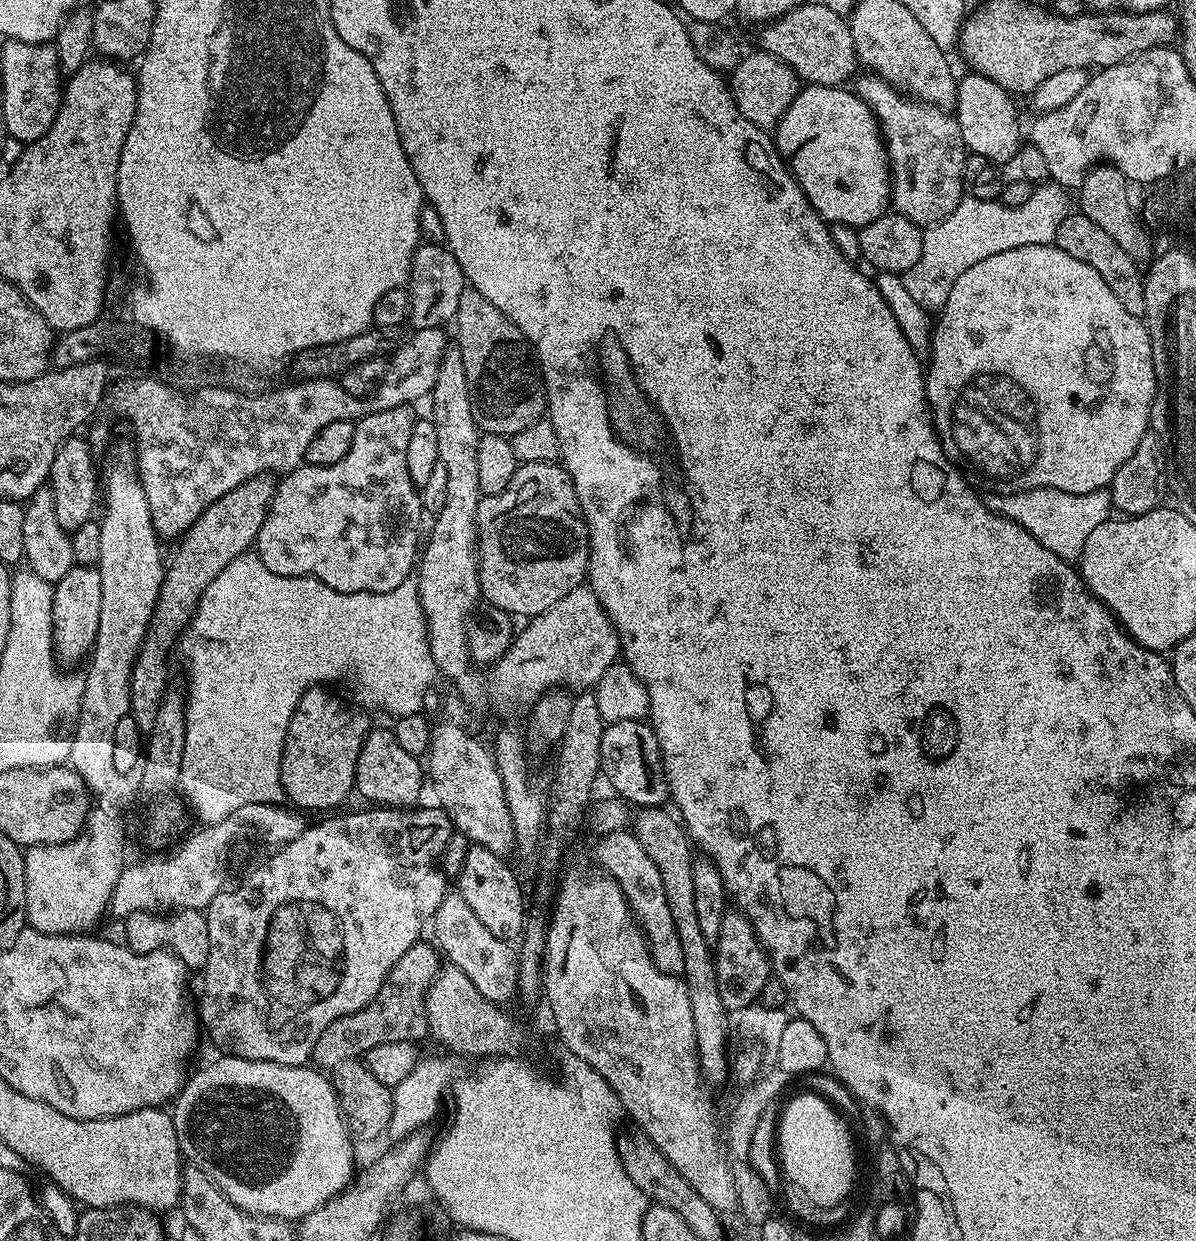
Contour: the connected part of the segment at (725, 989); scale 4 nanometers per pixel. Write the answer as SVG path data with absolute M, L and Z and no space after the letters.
M729 910L722 918L722 930L718 930L718 938L714 945L716 962L716 981L718 994L722 997L722 1006L729 1013L739 1014L746 1006L757 1003L762 988L770 977L768 954L760 945L752 923L739 910Z

